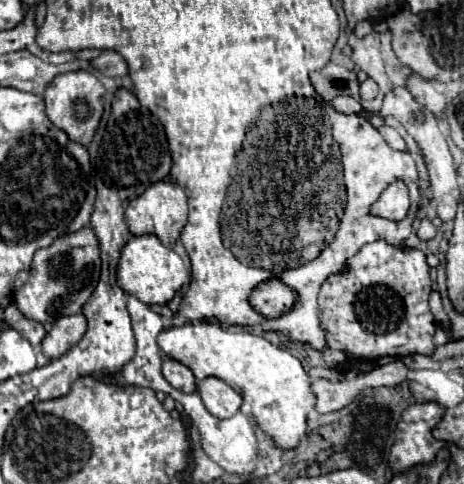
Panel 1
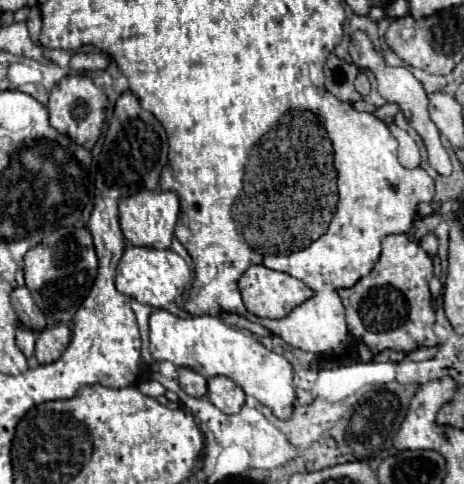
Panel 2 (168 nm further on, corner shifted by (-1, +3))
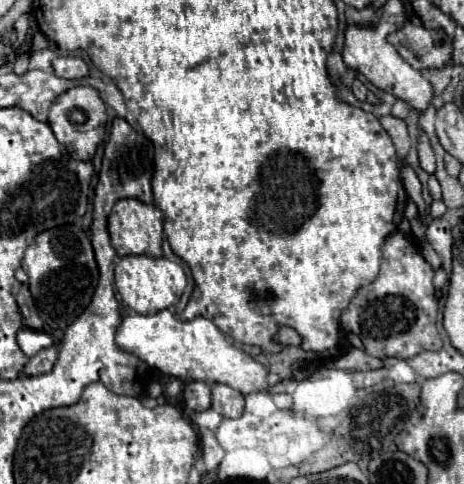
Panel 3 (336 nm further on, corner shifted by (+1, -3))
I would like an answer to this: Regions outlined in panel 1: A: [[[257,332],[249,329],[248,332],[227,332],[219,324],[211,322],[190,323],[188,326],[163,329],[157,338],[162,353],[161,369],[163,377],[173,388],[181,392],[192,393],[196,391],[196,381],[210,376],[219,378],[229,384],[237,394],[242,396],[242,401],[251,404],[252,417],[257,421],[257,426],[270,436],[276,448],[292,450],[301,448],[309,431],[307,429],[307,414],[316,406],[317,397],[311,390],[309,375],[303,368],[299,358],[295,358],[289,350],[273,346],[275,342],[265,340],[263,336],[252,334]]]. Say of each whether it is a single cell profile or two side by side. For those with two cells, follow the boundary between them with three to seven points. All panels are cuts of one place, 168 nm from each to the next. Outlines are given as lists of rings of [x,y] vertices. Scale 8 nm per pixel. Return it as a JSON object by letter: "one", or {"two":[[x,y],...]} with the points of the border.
{"A":{"two":[[162,355],[180,361],[196,380]]}}

